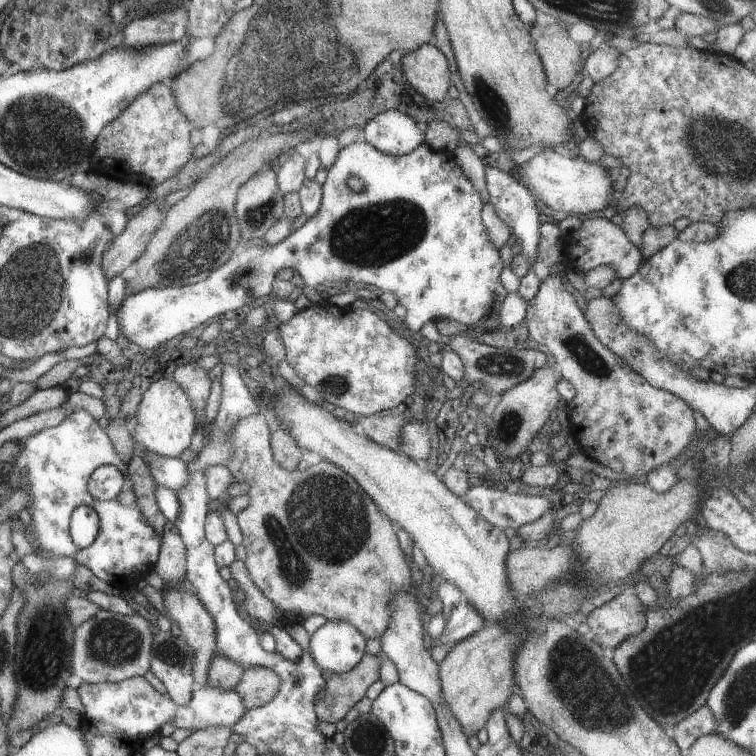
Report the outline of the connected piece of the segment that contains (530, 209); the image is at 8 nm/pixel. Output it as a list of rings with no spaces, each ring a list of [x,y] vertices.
[[[486,165],[485,177],[487,189],[490,194],[489,201],[496,208],[498,216],[506,222],[508,231],[516,236],[517,243],[522,247],[522,254],[528,258],[530,264],[536,260],[538,252],[538,240],[540,240],[540,218],[538,200],[524,183],[522,183],[513,172],[505,172],[493,166]]]

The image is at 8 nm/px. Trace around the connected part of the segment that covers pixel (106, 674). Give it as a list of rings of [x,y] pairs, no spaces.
[[[98,609],[90,620],[75,626],[72,640],[72,673],[86,684],[117,683],[127,678],[144,677],[150,670],[152,658],[152,623],[140,614],[124,615]]]

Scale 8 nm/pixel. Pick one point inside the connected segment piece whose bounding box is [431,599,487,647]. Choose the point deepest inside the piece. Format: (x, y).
(465, 620)

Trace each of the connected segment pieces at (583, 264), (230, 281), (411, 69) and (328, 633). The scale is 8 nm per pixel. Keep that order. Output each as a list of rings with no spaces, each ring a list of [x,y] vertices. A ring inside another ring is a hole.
[[[590,218],[584,220],[578,230],[569,230],[562,238],[562,263],[564,267],[574,268],[580,272],[588,272],[600,265],[616,266],[618,279],[630,278],[638,266],[642,264],[642,252],[635,247],[624,234],[622,227],[612,223],[609,219]]]
[[[366,142],[343,147],[322,185],[320,208],[304,226],[292,231],[288,238],[276,245],[258,242],[239,248],[200,282],[181,287],[168,285],[160,289],[144,289],[126,297],[115,312],[120,334],[150,352],[210,318],[222,318],[225,313],[235,312],[243,306],[253,306],[261,296],[270,296],[273,280],[282,268],[292,268],[312,288],[340,280],[352,286],[360,282],[392,292],[398,304],[406,308],[403,322],[417,335],[426,322],[436,322],[440,318],[457,320],[468,326],[469,331],[479,330],[478,324],[483,318],[501,320],[498,312],[510,302],[511,295],[500,283],[504,268],[500,248],[490,242],[488,230],[482,224],[484,204],[480,194],[454,159],[451,152],[432,150],[426,143],[404,156],[384,154]],[[348,174],[362,178],[362,192],[354,192],[346,184]]]
[[[430,43],[422,44],[402,57],[402,72],[410,86],[431,103],[447,96],[451,85],[448,67],[443,51]]]
[[[327,620],[310,639],[310,654],[326,675],[352,670],[366,654],[366,636],[346,620]]]

